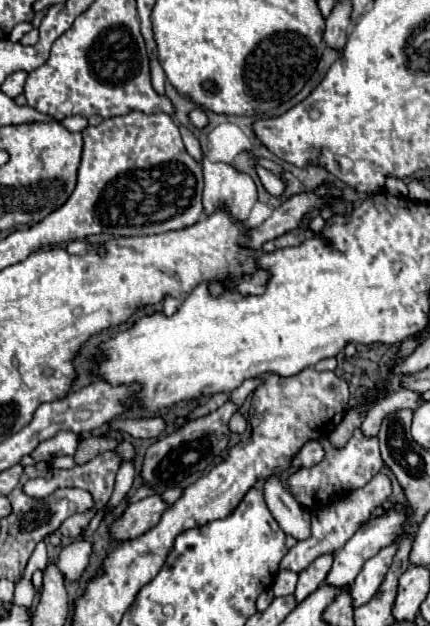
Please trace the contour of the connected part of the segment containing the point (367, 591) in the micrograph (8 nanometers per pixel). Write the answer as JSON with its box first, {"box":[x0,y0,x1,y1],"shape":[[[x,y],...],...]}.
{"box":[351,538,399,606],"shape":[[[397,538],[393,544],[381,548],[373,558],[369,558],[365,562],[365,566],[361,568],[359,576],[355,578],[353,586],[351,586],[351,596],[353,596],[353,606],[361,606],[363,602],[369,602],[375,594],[375,590],[379,588],[379,584],[383,582],[391,562],[393,562],[393,556],[399,548],[399,540]]]}

